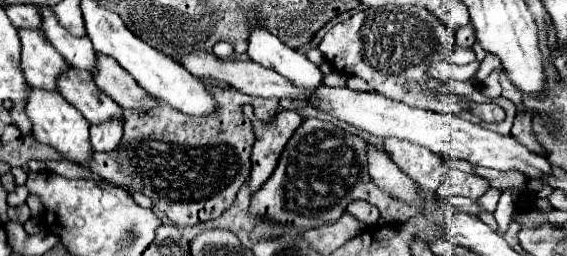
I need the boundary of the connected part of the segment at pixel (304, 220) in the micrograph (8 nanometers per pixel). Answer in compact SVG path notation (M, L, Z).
M303 116L299 130L295 130L287 148L283 148L271 178L253 194L251 212L293 224L295 228L317 228L337 222L353 200L365 200L377 206L381 212L379 224L383 226L403 224L419 210L413 204L391 198L371 182L363 138L347 134L333 122Z

